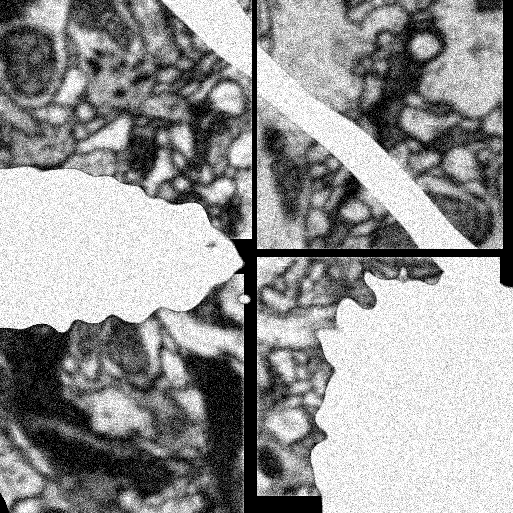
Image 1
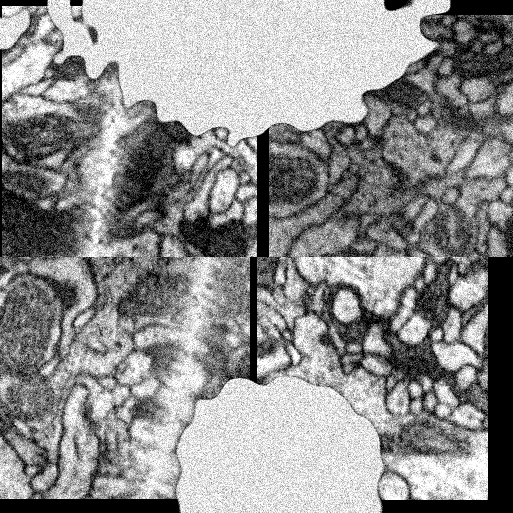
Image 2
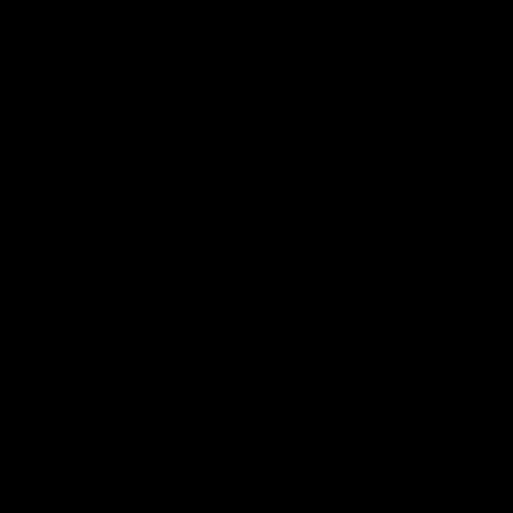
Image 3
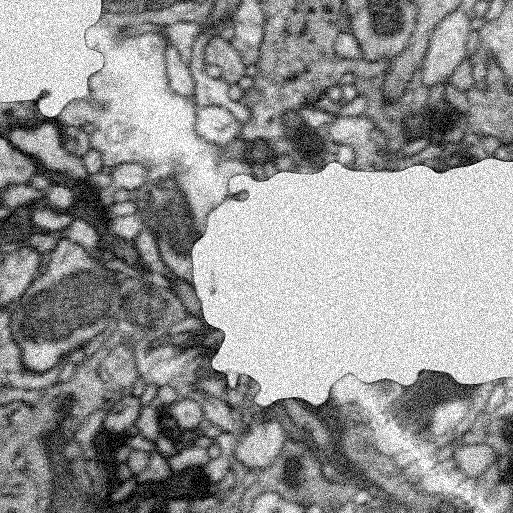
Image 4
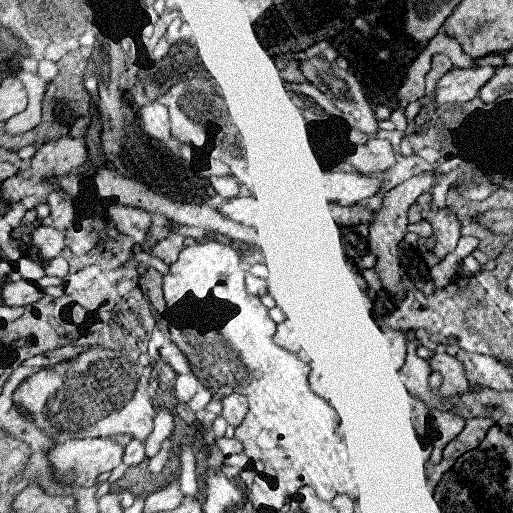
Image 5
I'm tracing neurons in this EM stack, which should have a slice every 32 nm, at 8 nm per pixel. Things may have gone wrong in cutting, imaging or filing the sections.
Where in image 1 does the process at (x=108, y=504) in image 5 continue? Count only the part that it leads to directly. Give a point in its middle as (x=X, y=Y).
(x=497, y=123)

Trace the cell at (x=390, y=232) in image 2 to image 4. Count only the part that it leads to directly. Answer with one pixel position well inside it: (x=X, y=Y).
(x=454, y=97)

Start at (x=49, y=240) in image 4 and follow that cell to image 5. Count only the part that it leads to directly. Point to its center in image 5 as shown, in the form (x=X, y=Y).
(x=133, y=452)

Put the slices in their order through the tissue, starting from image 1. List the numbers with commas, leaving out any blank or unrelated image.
1, 2, 4, 5

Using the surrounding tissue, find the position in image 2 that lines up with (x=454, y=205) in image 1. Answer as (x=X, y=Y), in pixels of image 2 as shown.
(x=9, y=310)

